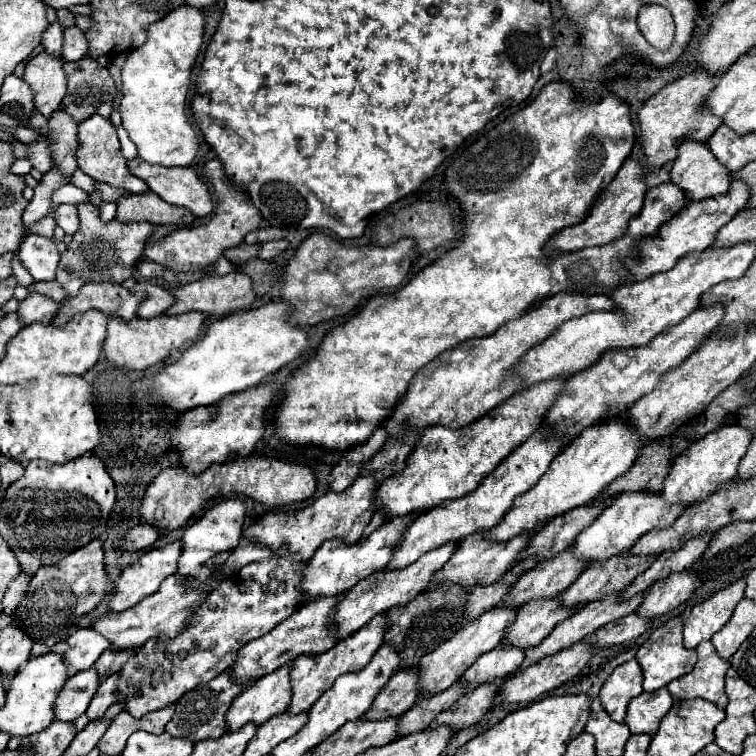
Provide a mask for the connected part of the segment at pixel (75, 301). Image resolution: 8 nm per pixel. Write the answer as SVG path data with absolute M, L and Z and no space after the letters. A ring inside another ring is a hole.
M87 283L79 289L75 297L67 297L63 301L61 313L57 313L57 317L53 319L53 325L61 327L67 321L71 321L77 313L89 311L89 309L107 311L113 317L131 321L137 317L137 307L139 307L139 297L121 285Z

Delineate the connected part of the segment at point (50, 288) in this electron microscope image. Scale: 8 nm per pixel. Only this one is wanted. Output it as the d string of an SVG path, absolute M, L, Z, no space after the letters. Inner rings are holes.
M41 281L35 283L35 291L45 295L45 297L53 297L53 301L63 301L65 293L61 289L61 285L57 285L57 281Z

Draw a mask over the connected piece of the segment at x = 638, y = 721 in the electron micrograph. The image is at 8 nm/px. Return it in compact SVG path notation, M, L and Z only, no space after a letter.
M663 687L655 693L641 693L635 697L625 715L625 725L631 733L647 733L653 735L657 731L657 721L663 719L663 715L671 709L673 699L669 691Z

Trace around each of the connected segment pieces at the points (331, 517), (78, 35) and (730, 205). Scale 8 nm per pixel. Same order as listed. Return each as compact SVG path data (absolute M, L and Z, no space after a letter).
M373 473L365 477L357 477L345 491L327 491L319 499L315 499L311 505L305 505L301 509L291 511L269 511L261 515L257 525L249 529L249 541L263 543L271 549L287 547L291 555L299 561L309 561L315 553L315 549L325 541L333 537L341 537L341 541L359 541L365 527L371 523L371 517L375 513L375 495L377 495L377 479Z
M79 27L65 29L65 45L63 45L63 59L65 61L79 61L89 53L89 41Z
M741 179L731 181L729 191L723 195L701 201L689 201L689 205L675 217L675 221L669 221L663 225L663 229L659 229L653 241L641 241L641 257L637 257L637 261L629 261L629 269L633 269L633 281L641 281L643 277L671 269L679 257L691 251L707 249L717 239L719 229L727 225L735 217L735 213L741 211L747 203L749 203L749 187Z

